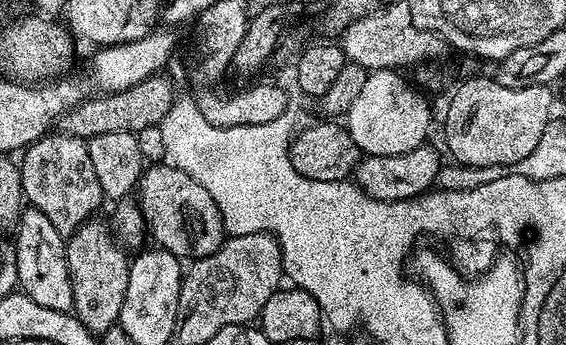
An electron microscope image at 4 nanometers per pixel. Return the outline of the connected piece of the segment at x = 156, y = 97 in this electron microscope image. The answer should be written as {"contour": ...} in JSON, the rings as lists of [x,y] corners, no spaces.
{"contour":[[[163,77],[146,78],[141,80],[141,84],[133,84],[133,88],[122,90],[116,94],[88,97],[60,116],[57,123],[58,133],[86,140],[93,136],[101,136],[105,132],[139,134],[141,128],[159,125],[165,120],[169,108],[177,97],[174,84]]]}

